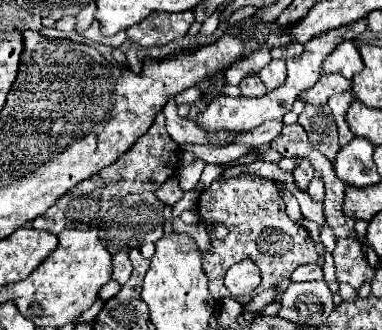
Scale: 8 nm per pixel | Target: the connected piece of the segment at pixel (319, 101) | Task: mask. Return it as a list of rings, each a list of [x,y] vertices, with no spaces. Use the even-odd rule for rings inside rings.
[[[320,77],[320,81],[312,89],[302,93],[300,99],[308,105],[324,105],[332,95],[346,93],[350,89],[352,89],[352,83],[344,77]]]

